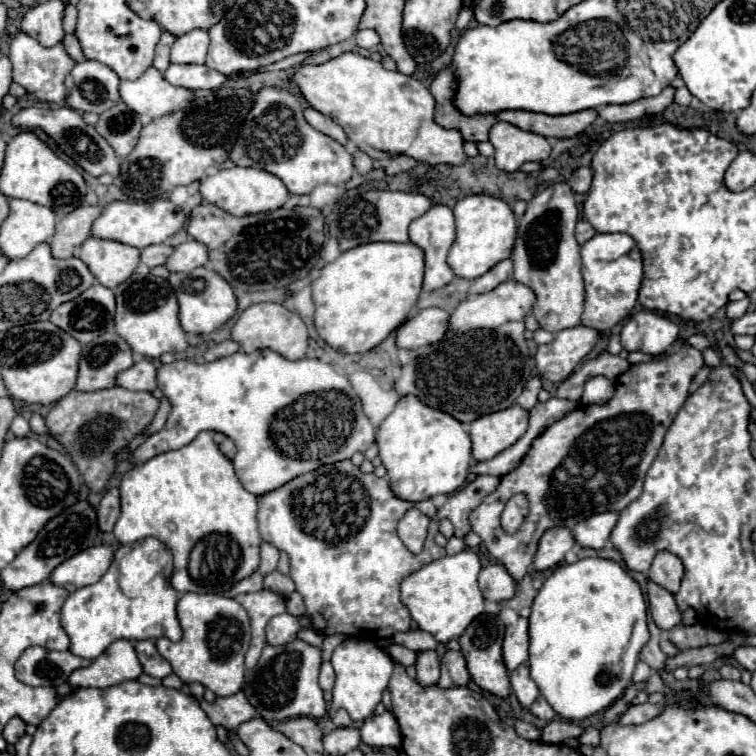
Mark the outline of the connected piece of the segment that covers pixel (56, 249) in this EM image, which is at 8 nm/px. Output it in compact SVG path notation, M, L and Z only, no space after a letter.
M78 206L78 210L72 210L56 224L56 234L50 242L52 254L56 258L68 258L78 252L82 242L90 236L90 228L94 220L102 214L100 206Z

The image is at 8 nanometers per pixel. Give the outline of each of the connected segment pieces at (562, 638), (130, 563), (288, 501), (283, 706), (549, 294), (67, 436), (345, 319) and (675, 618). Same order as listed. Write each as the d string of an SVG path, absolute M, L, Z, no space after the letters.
M582 558L556 568L531 607L528 662L530 676L558 716L582 720L608 708L624 694L632 683L632 668L628 672L622 668L622 654L630 646L634 622L645 619L647 602L640 584L618 562Z
M144 538L134 544L120 546L116 550L114 562L108 568L108 572L90 586L84 586L68 596L68 600L62 606L62 628L70 636L70 652L78 654L82 658L94 660L98 658L114 640L126 638L126 640L156 640L156 638L170 638L172 642L178 642L182 638L182 628L176 616L176 604L178 604L178 592L174 586L170 586L170 574L172 574L172 554L158 538Z
M350 460L320 466L318 470L300 474L270 494L258 496L260 536L262 540L274 544L278 550L288 552L290 576L306 602L306 616L312 620L314 630L320 634L344 634L378 642L390 638L396 632L406 632L412 628L410 612L400 600L400 582L426 564L446 556L444 548L434 544L434 536L438 532L438 524L434 520L430 520L424 550L420 554L412 554L404 544L400 544L396 524L404 512L414 506L430 518L436 514L436 506L430 500L402 500L392 492L388 478L364 474Z
M294 640L286 646L266 646L256 668L248 670L244 694L268 722L280 722L296 716L312 716L318 720L326 714L326 702L318 686L320 664L322 648L316 648L304 640Z
M556 182L536 194L526 208L526 214L518 222L518 238L512 250L514 278L530 286L536 294L532 308L540 326L548 332L560 332L580 324L584 304L582 284L582 260L580 244L574 238L574 226L578 222L578 208L574 192L566 182Z
M122 386L98 392L72 390L52 406L46 416L46 426L74 460L84 484L92 492L102 492L116 470L116 456L152 422L158 406L160 400L150 392L130 392Z
M368 242L356 246L352 250L342 252L334 262L322 268L320 278L312 282L312 296L316 304L314 324L324 342L328 342L334 350L340 352L368 352L388 338L408 316L412 306L416 304L422 290L422 274L424 274L424 258L422 250L412 242L396 244L396 242Z
M648 582L648 602L650 614L660 630L672 630L674 626L682 624L682 610L678 608L674 594L664 590L662 586Z

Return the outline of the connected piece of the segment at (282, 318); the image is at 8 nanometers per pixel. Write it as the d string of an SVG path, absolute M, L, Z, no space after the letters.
M262 302L262 304L252 304L248 310L240 314L236 326L232 328L232 340L238 342L244 352L270 348L288 360L298 360L306 356L310 336L308 336L306 324L298 314L286 310L282 304L276 304L276 302Z

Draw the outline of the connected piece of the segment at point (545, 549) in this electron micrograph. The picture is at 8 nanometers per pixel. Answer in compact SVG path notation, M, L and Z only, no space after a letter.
M560 526L560 528L550 528L546 534L540 538L538 552L534 556L534 568L536 570L548 570L556 564L564 562L566 552L576 544L576 538L572 530Z

